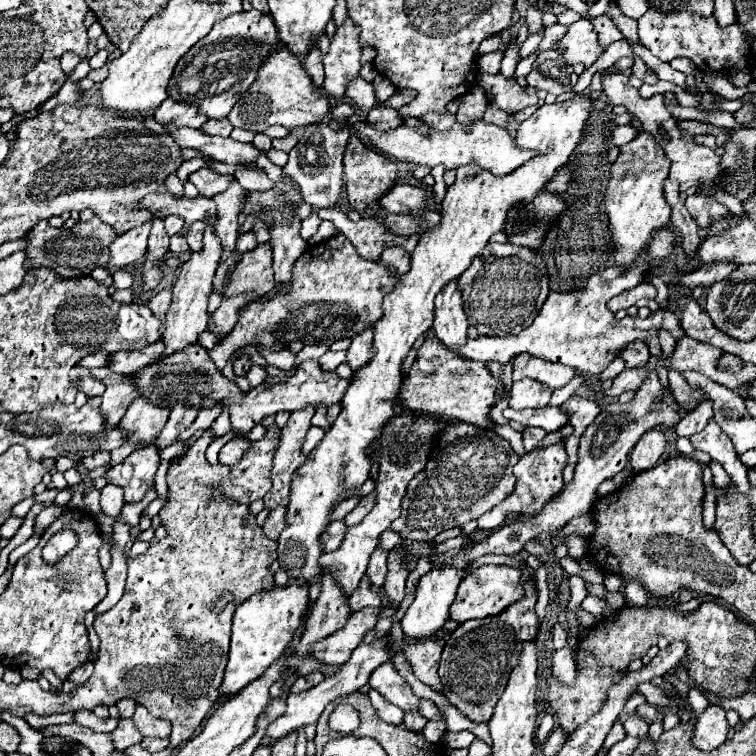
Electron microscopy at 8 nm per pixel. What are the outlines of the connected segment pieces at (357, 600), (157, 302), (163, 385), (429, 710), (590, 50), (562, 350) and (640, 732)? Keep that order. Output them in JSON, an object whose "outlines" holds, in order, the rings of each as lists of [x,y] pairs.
{"outlines":[[[[364,577],[364,581],[358,585],[356,593],[352,593],[352,597],[348,599],[348,605],[350,605],[352,613],[354,613],[354,611],[358,611],[362,607],[380,607],[382,599],[380,599],[380,593],[370,589],[370,581]]],[[[160,291],[158,295],[154,295],[152,299],[150,299],[150,303],[148,303],[148,307],[152,309],[152,313],[162,321],[162,327],[160,327],[160,331],[164,331],[164,315],[166,315],[166,311],[168,311],[168,305],[170,305],[170,299],[172,299],[172,293],[170,291]]],[[[194,343],[140,369],[136,377],[132,377],[132,385],[138,389],[140,397],[146,397],[156,405],[164,405],[166,409],[172,409],[172,401],[184,401],[194,409],[212,409],[218,403],[222,411],[228,411],[232,431],[240,437],[246,435],[264,417],[276,415],[278,411],[294,411],[302,409],[304,405],[318,405],[320,401],[326,407],[340,403],[350,385],[350,379],[340,379],[334,371],[324,371],[318,359],[310,359],[300,363],[294,375],[290,375],[284,383],[272,387],[258,385],[244,393],[234,381],[230,381],[222,371],[216,369],[212,359],[208,357],[208,351]]],[[[420,699],[418,707],[420,709],[421,715],[424,716],[427,720],[438,716],[440,713],[439,709],[430,700]]],[[[580,19],[568,27],[568,33],[556,41],[554,49],[564,57],[568,65],[582,63],[584,67],[590,67],[600,55],[602,47],[598,45],[596,31],[588,19]]],[[[660,230],[654,235],[652,245],[648,253],[644,253],[630,265],[626,271],[619,267],[610,267],[602,272],[594,273],[588,277],[588,287],[580,293],[556,293],[551,290],[544,307],[536,315],[530,327],[526,327],[520,335],[506,335],[506,337],[478,337],[468,339],[464,349],[460,349],[460,355],[472,361],[500,361],[508,363],[510,357],[520,353],[530,353],[540,359],[558,361],[562,365],[580,369],[582,373],[600,375],[606,365],[610,365],[616,357],[620,357],[622,349],[632,341],[648,341],[650,337],[658,337],[660,329],[666,329],[674,339],[682,339],[686,333],[678,321],[678,317],[669,310],[659,309],[656,312],[641,319],[639,316],[631,318],[626,316],[622,320],[616,320],[616,315],[606,307],[607,302],[622,289],[636,287],[642,283],[648,269],[652,264],[660,264],[670,259],[672,247],[668,241],[676,241],[676,235],[669,230]]],[[[630,715],[626,721],[624,721],[624,729],[628,735],[634,735],[634,737],[644,737],[648,733],[648,723],[638,717],[638,715]]]]}

